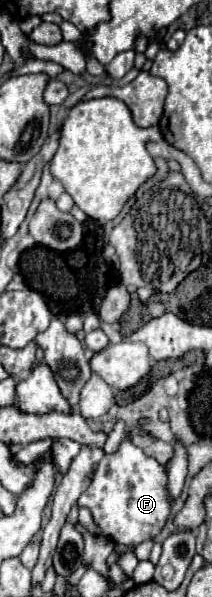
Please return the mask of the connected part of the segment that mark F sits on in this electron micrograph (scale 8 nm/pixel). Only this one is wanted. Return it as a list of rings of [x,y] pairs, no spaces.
[[[124,439],[114,455],[104,455],[90,487],[80,495],[78,505],[92,511],[96,525],[110,541],[134,549],[142,541],[152,539],[164,527],[170,515],[166,467]]]

